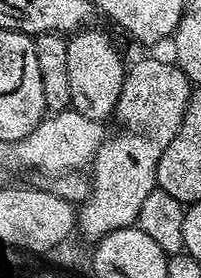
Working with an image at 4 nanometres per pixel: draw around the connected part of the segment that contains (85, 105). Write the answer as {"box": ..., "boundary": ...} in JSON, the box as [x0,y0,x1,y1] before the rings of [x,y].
{"box":[68,28,126,122],"boundary":[[[93,28],[77,31],[68,41],[68,80],[71,87],[71,109],[97,122],[107,121],[115,110],[123,87],[126,64],[123,64],[109,36]]]}

